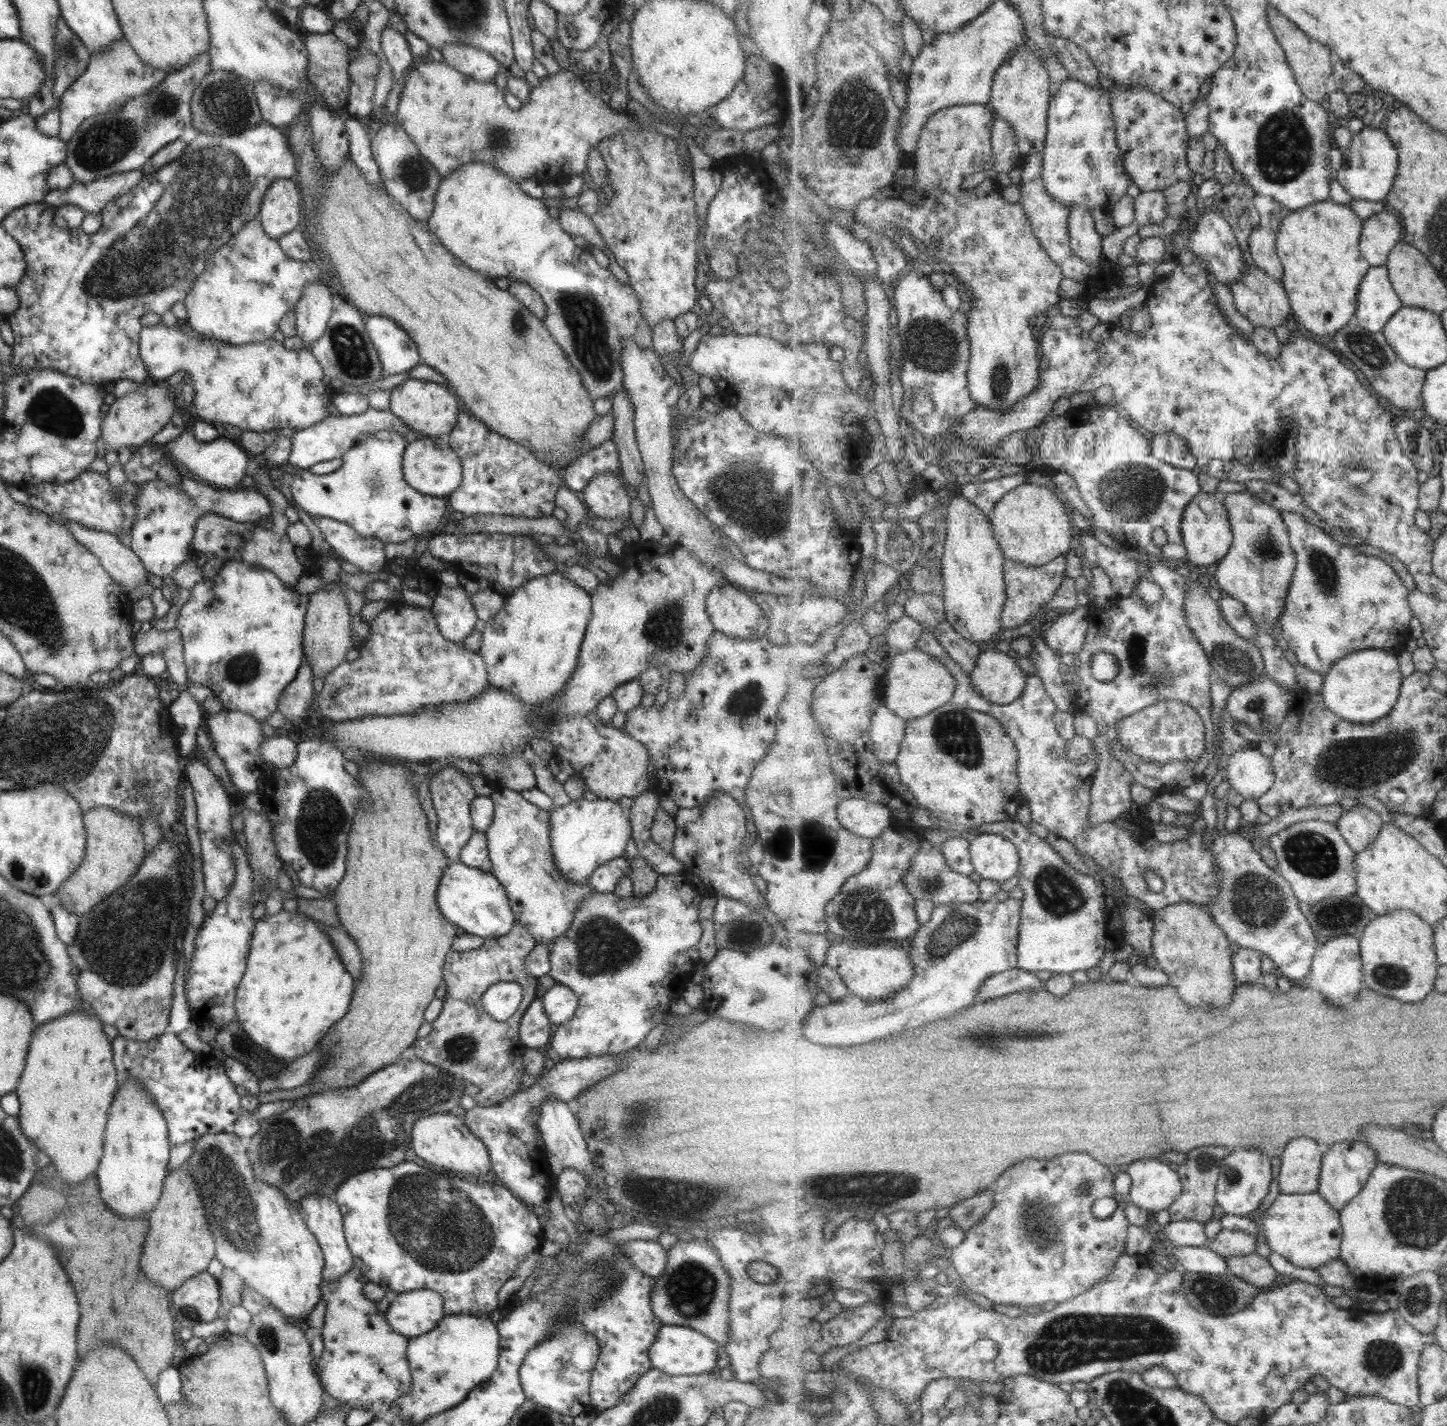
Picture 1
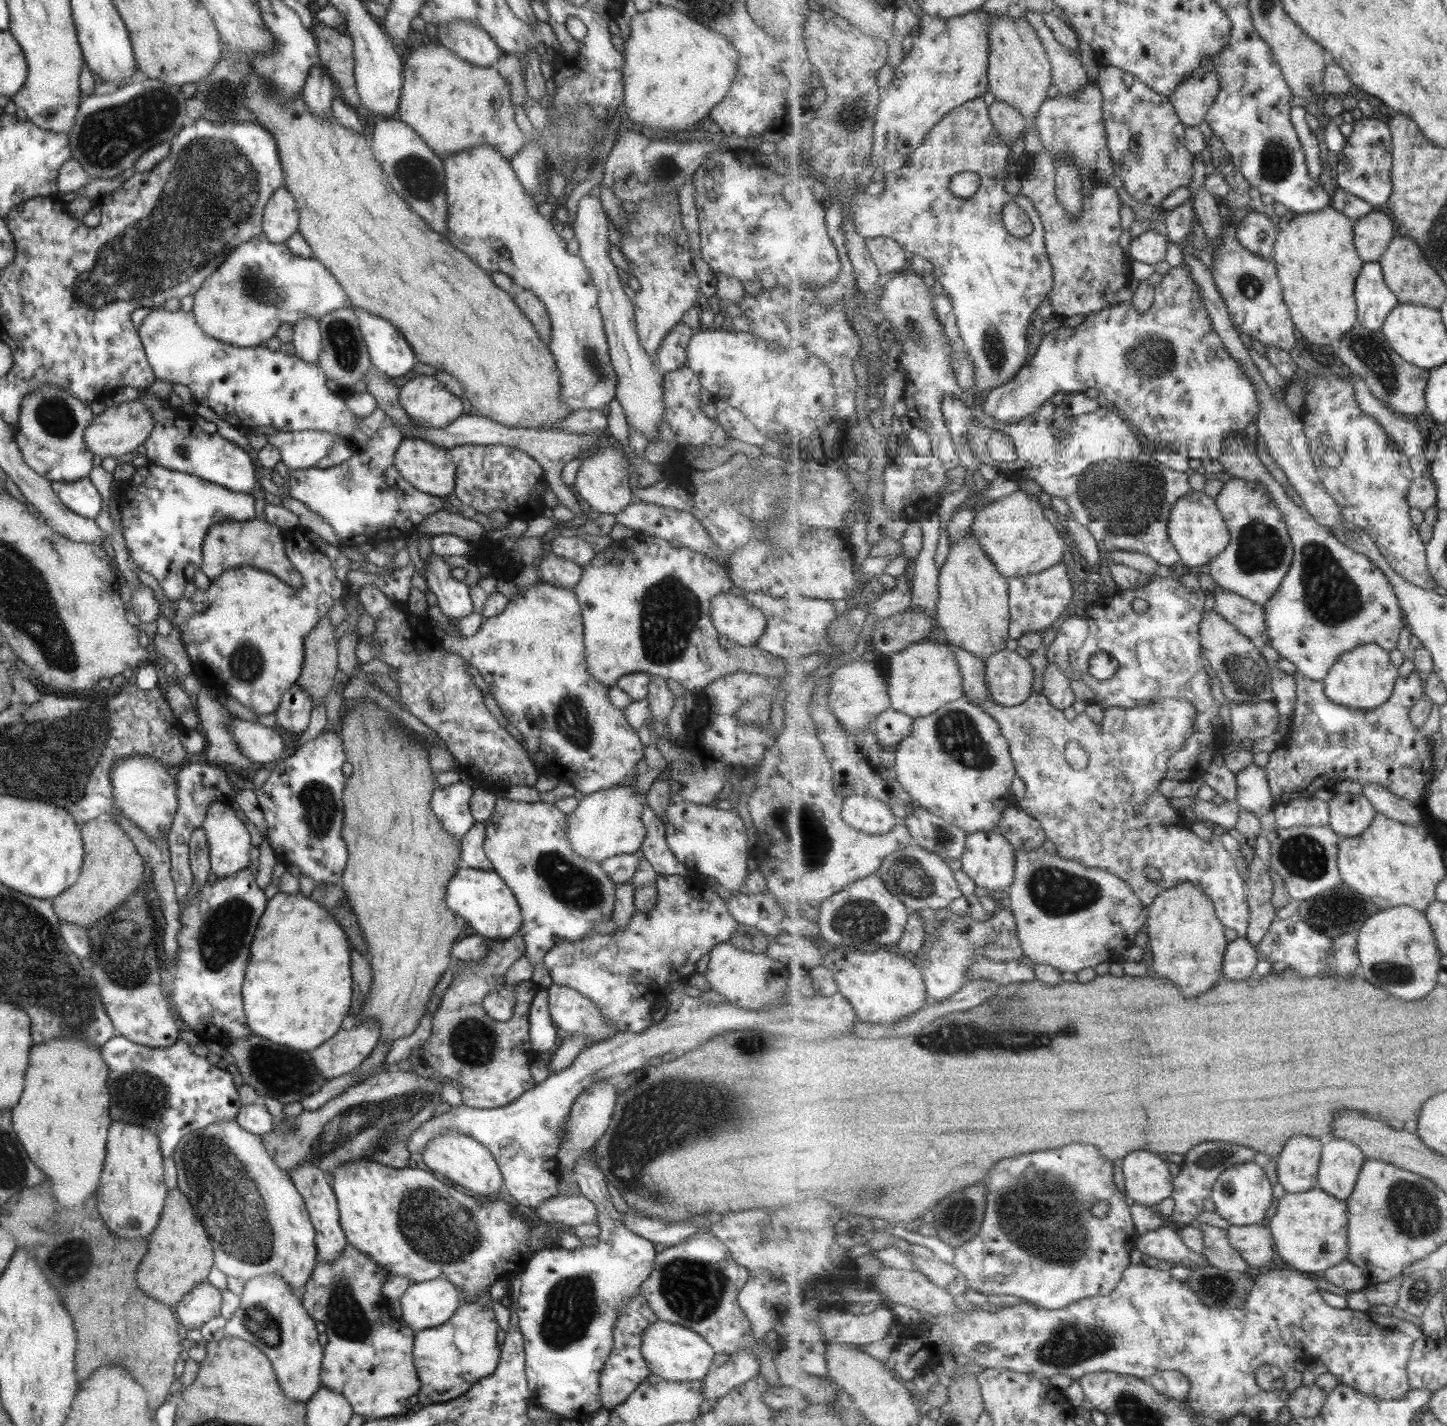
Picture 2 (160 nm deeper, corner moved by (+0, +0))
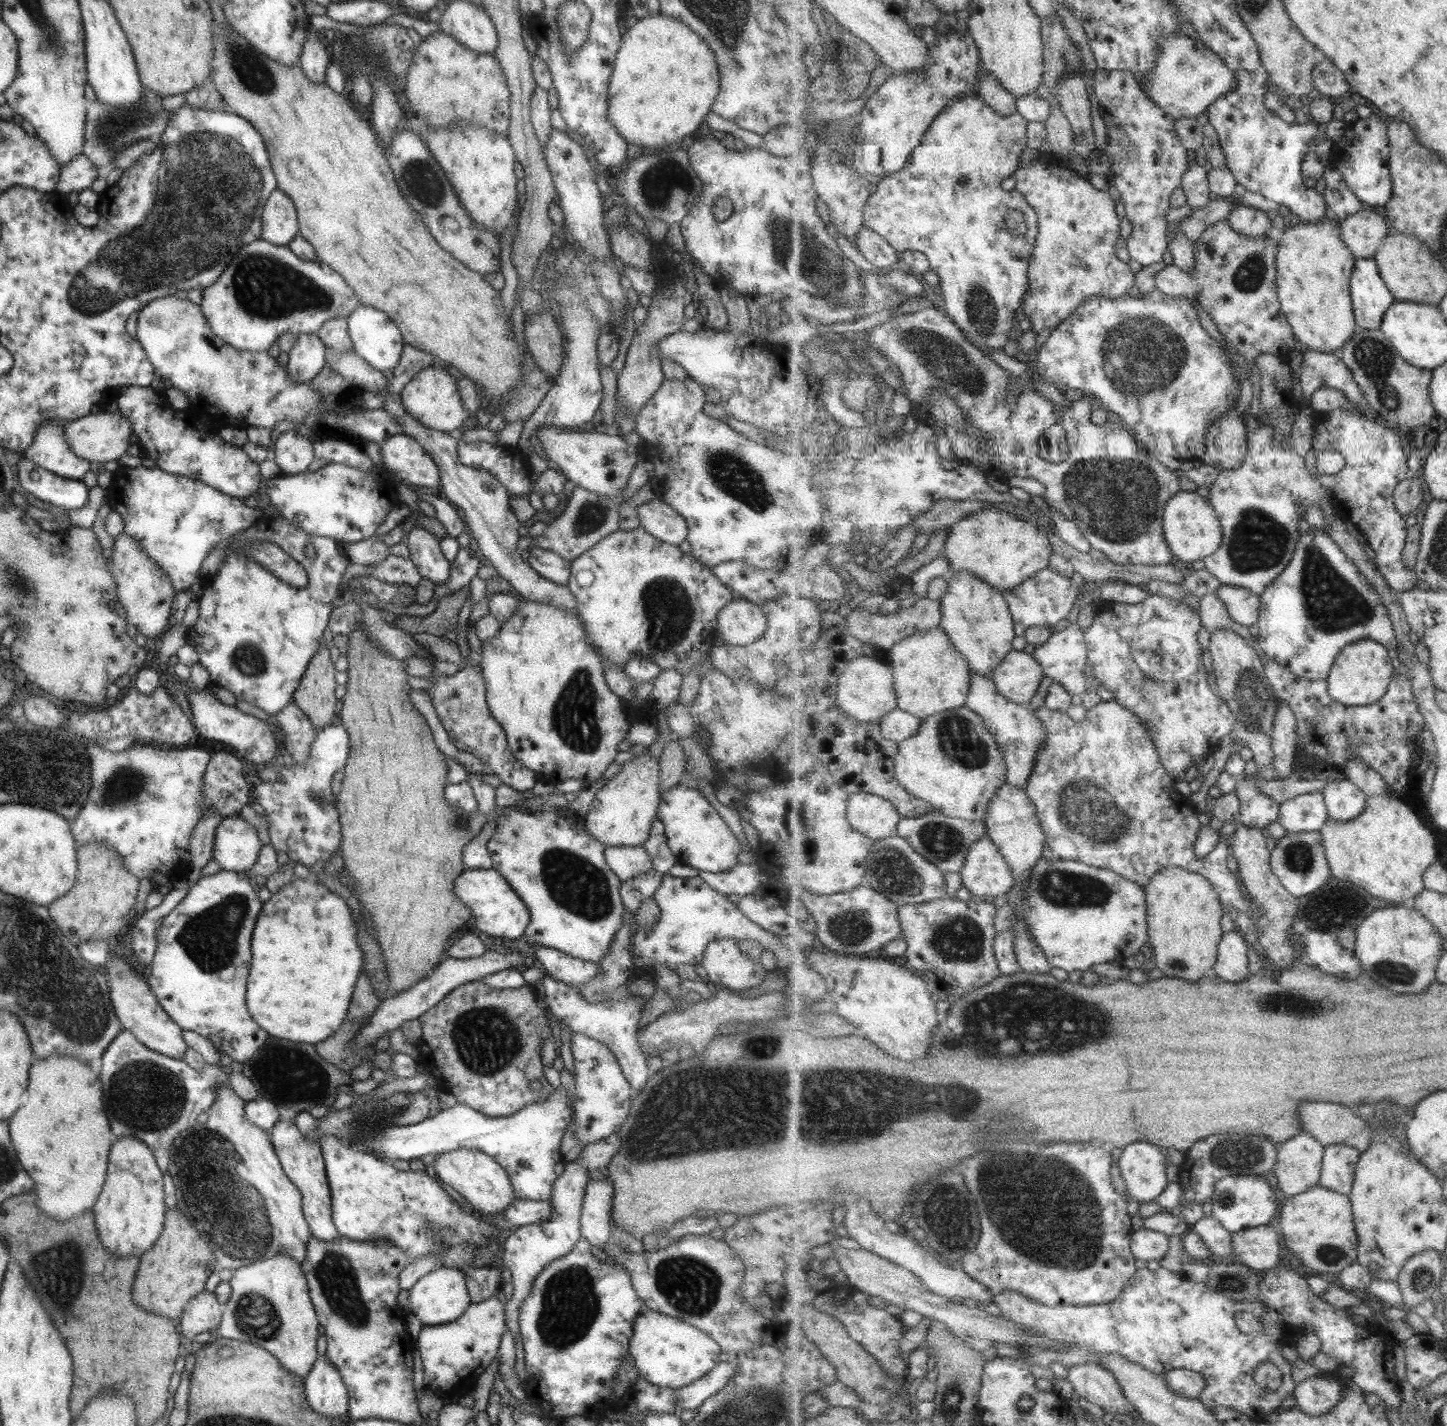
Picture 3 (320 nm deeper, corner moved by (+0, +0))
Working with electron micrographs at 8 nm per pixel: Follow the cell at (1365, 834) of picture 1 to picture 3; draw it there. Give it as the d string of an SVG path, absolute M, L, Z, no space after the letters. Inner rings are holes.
M1349 779L1326 783L1324 799L1331 818L1350 821L1364 813L1368 794Z

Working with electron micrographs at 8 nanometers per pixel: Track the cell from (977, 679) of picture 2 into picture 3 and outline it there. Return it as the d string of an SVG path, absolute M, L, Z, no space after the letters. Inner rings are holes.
M976 672L972 673L966 706L980 714L981 718L984 718L985 726L995 735L1004 753L1005 762L1008 763L1008 782L1025 789L1036 765L1036 756L1045 744L1044 739L1048 735L1042 720L1028 705L1011 702L1003 696L992 677Z

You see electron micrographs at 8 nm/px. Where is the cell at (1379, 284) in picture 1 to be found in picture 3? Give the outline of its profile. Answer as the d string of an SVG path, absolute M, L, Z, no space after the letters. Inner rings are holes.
M1356 257L1351 287L1357 325L1368 330L1381 329L1381 320L1397 300L1381 276L1375 258Z

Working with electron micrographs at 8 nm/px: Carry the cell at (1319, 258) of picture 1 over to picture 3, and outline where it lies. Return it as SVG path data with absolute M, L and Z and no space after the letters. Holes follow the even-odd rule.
M1299 221L1282 233L1278 246L1278 297L1296 338L1309 350L1340 353L1357 325L1351 287L1357 256L1345 244L1340 221Z

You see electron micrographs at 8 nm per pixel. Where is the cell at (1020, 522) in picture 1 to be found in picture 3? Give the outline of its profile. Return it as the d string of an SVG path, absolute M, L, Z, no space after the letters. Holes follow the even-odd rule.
M996 506L966 515L961 522L952 524L943 551L949 559L952 574L968 570L1004 592L1047 569L1049 556L1053 554L1047 531L1037 527L1034 512L1026 509L1016 512L1020 516L1017 517L1010 507L998 509Z

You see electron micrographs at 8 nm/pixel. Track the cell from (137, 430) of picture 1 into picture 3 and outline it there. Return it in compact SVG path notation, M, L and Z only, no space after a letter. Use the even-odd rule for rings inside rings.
M103 408L98 413L89 413L83 418L74 419L65 423L65 444L72 450L75 456L88 461L90 464L96 462L109 462L109 460L118 460L125 454L128 447L128 438L131 433L129 421L123 417L115 408Z

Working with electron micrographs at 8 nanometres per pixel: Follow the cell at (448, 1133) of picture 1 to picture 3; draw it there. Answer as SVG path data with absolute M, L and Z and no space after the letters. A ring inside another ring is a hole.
M462 1147L451 1152L441 1153L435 1160L434 1171L441 1185L456 1190L481 1216L491 1217L501 1212L515 1198L510 1178L505 1170L495 1162L494 1158L479 1152L478 1149Z

